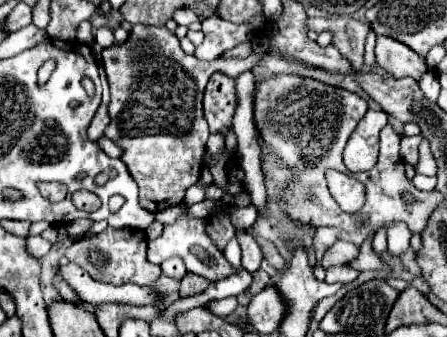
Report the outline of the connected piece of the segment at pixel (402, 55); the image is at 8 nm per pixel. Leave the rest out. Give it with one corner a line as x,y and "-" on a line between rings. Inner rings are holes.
378,36
374,52
376,52
376,66
380,66
382,70
390,72
396,78
410,76
418,80
426,72
424,58
394,38

